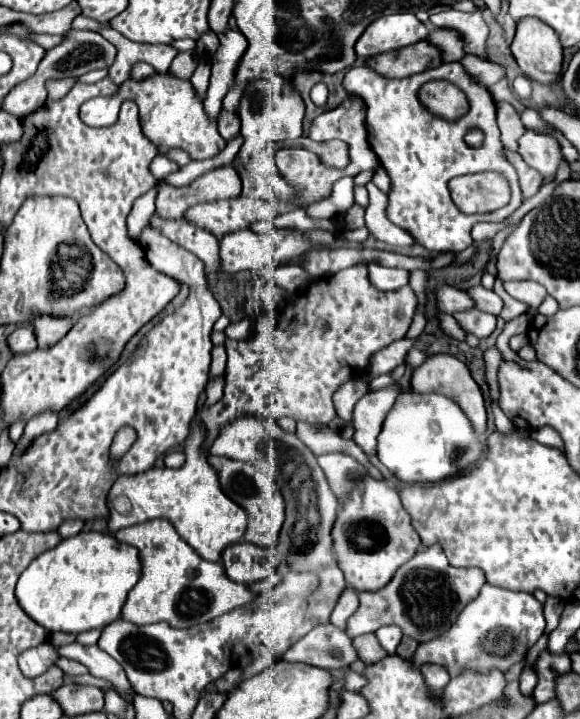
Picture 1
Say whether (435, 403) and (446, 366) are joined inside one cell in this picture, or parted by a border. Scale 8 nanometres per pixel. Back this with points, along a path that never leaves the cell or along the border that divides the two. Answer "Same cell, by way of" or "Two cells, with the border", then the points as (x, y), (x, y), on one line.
Two cells, with the border (411, 390), (416, 393), (438, 392), (446, 395), (446, 397), (460, 405), (462, 411), (470, 418), (474, 429), (482, 436)

